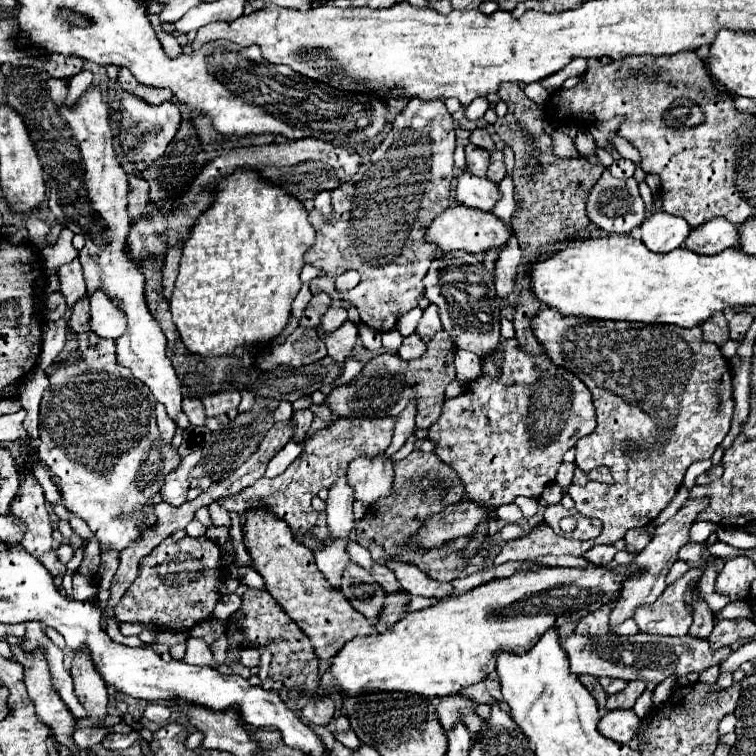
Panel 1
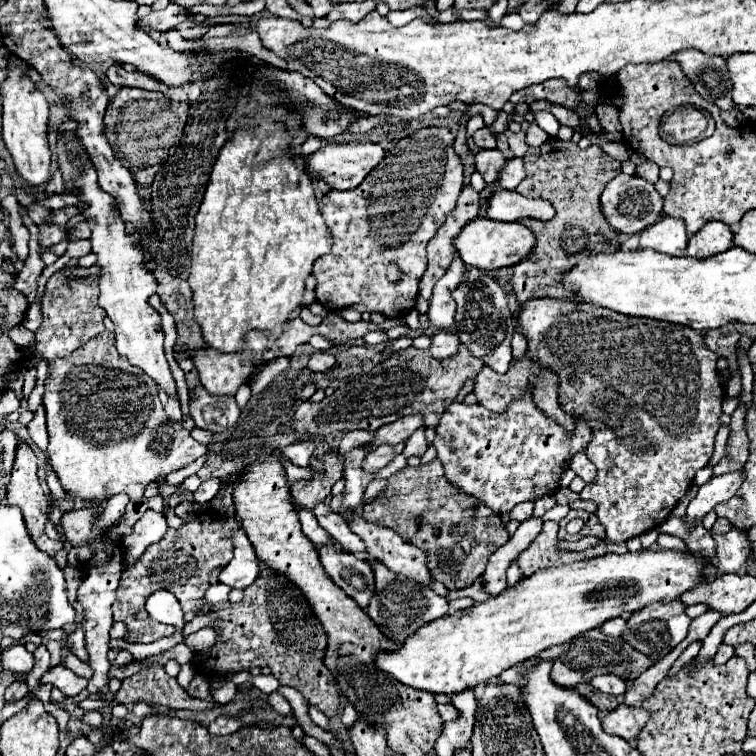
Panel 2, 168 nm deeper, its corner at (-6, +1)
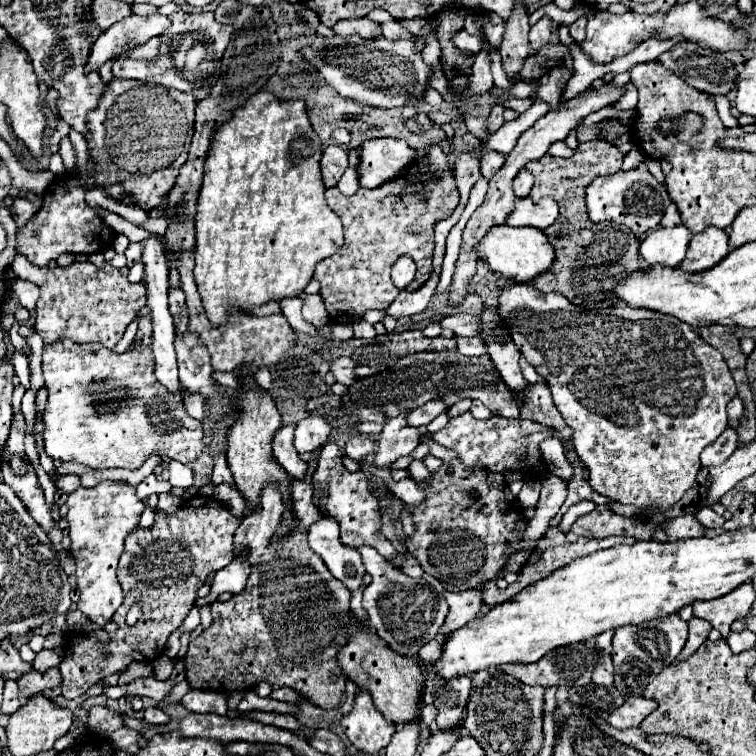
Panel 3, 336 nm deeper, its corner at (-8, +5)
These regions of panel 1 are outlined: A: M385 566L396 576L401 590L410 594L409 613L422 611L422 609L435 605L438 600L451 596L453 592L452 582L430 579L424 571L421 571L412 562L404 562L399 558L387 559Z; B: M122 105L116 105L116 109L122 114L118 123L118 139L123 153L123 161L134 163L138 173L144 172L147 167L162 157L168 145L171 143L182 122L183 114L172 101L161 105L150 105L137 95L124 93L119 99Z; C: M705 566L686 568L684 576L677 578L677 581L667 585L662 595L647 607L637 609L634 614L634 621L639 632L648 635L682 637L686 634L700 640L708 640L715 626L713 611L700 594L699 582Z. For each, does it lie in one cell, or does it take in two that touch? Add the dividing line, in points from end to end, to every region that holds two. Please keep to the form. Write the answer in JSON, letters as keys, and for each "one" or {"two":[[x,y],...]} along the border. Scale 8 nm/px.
{"A":{"two":[[411,597],[414,594],[423,594],[430,597],[435,596],[438,599]]},"B":"one","C":{"two":[[697,581],[690,585],[692,621],[688,628],[688,633]]}}

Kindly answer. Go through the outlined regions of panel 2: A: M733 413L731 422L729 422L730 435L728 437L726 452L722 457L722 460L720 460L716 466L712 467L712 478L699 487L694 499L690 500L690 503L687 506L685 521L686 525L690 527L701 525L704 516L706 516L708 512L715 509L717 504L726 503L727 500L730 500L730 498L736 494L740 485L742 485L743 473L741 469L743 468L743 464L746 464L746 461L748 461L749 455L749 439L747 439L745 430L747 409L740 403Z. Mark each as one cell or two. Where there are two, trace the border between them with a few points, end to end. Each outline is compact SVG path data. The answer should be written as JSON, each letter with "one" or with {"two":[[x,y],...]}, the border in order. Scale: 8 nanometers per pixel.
{"A":{"two":[[740,470],[736,469],[713,475]]}}

